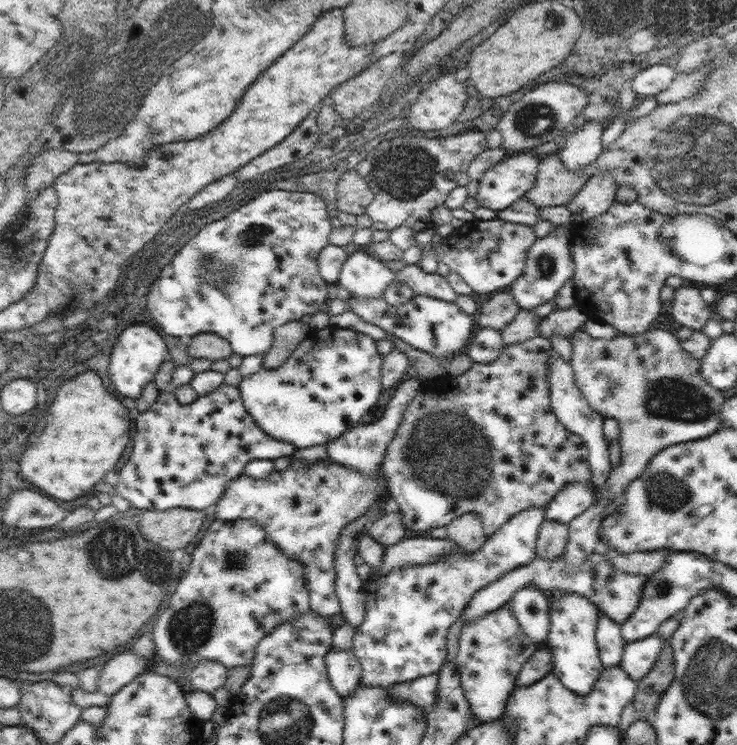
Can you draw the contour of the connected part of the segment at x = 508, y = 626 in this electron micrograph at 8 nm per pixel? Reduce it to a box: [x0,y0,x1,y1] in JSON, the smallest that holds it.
[457,604,540,721]

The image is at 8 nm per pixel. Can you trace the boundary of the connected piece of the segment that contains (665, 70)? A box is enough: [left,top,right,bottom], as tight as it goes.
[630,64,675,97]

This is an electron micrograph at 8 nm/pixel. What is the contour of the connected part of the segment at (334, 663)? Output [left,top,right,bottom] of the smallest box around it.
[325,647,362,699]

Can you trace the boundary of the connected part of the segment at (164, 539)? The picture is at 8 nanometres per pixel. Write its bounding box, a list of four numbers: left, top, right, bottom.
[140,509,206,550]

